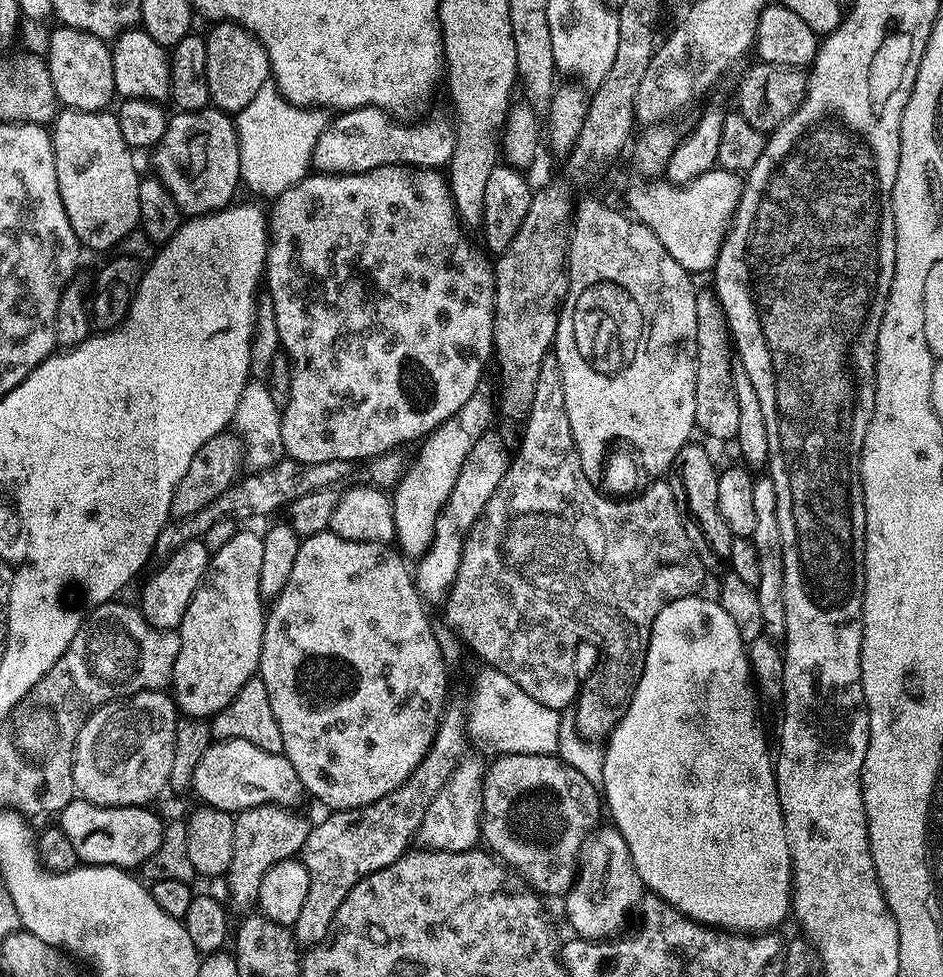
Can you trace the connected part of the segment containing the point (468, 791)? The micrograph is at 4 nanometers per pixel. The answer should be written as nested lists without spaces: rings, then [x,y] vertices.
[[[465,755],[442,786],[442,790],[430,802],[418,829],[418,840],[425,849],[433,852],[464,852],[477,847],[482,836],[484,815],[484,779],[486,764]]]

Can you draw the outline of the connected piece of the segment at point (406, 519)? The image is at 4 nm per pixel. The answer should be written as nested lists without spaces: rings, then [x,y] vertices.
[[[478,390],[470,394],[470,399],[466,401],[466,406],[462,406],[462,410],[458,410],[426,437],[419,445],[421,448],[416,461],[407,465],[404,477],[391,493],[396,527],[395,543],[405,557],[420,558],[428,551],[435,536],[440,512],[450,498],[450,490],[454,490],[454,482],[458,482],[458,474],[466,462],[466,456],[482,433],[493,427],[494,396],[493,393],[491,396],[484,391]]]

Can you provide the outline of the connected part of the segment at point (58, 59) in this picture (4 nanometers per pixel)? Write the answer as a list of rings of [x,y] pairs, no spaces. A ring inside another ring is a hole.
[[[56,26],[51,29],[46,51],[48,69],[54,82],[54,88],[60,98],[60,103],[65,109],[73,108],[83,112],[102,112],[109,107],[112,99],[117,99],[118,93],[114,86],[114,62],[112,61],[112,50],[107,40],[99,40],[94,34],[86,30],[69,28],[67,26]]]

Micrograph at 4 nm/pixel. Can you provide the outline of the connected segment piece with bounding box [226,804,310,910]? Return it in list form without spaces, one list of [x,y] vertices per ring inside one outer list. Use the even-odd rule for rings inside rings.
[[[263,804],[253,808],[245,808],[234,816],[234,858],[230,858],[230,866],[226,873],[228,880],[228,896],[236,908],[255,909],[258,905],[258,886],[262,886],[262,878],[266,878],[266,870],[270,866],[278,866],[278,862],[293,859],[304,849],[308,837],[309,821],[304,821],[291,807],[279,804]]]

